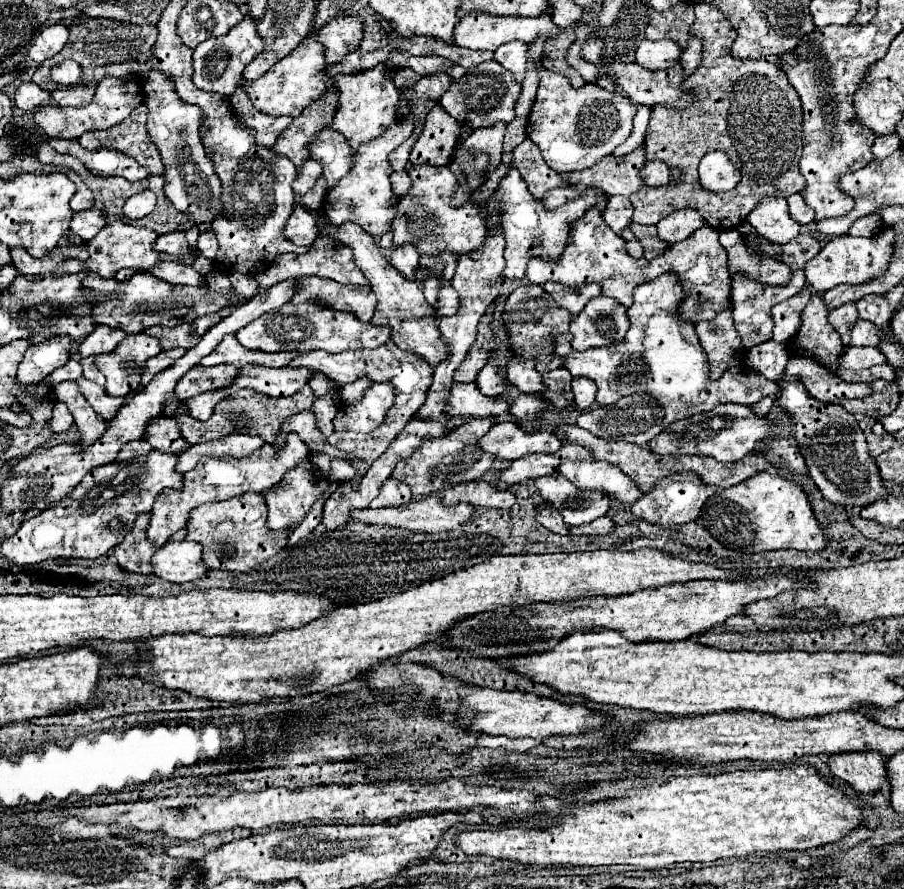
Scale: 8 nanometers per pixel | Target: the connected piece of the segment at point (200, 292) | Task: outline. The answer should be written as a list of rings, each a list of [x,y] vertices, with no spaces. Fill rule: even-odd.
[[[90,272],[82,284],[90,290],[100,290],[106,296],[102,302],[106,308],[112,304],[112,310],[96,310],[94,322],[122,328],[126,334],[138,334],[144,328],[154,326],[154,324],[176,326],[182,322],[192,322],[198,316],[218,312],[230,304],[228,296],[212,292],[206,284],[202,284],[202,286],[174,286],[174,284],[168,284],[168,282],[152,276],[152,274],[134,274],[130,280],[118,282],[114,278],[104,280],[98,274]]]

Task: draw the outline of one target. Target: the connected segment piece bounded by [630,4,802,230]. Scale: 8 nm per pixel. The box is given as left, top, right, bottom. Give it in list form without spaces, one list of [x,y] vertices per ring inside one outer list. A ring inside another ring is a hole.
[[[696,4],[696,20],[690,26],[690,34],[694,34],[702,40],[704,54],[702,54],[702,62],[700,62],[698,70],[684,82],[684,86],[698,92],[700,100],[682,112],[670,110],[664,106],[654,106],[650,124],[648,124],[648,132],[646,132],[646,142],[644,142],[646,160],[648,162],[662,160],[666,166],[670,166],[670,170],[680,170],[682,182],[674,184],[672,188],[652,186],[652,188],[644,188],[638,194],[634,194],[630,198],[630,202],[634,206],[632,222],[658,224],[662,218],[666,218],[674,210],[694,208],[694,210],[702,212],[702,218],[706,220],[706,224],[710,224],[716,230],[736,228],[758,206],[760,198],[766,198],[766,196],[788,198],[790,194],[802,190],[802,174],[798,170],[798,160],[802,154],[802,106],[800,106],[798,94],[794,92],[786,74],[778,66],[774,66],[772,62],[768,62],[764,58],[742,60],[734,58],[730,54],[730,46],[732,46],[736,34],[718,8],[706,6],[706,4]],[[710,150],[726,152],[730,162],[734,162],[734,166],[738,166],[738,170],[742,174],[742,182],[734,190],[710,192],[700,186],[696,168],[698,168],[700,158],[704,154],[708,154]]]

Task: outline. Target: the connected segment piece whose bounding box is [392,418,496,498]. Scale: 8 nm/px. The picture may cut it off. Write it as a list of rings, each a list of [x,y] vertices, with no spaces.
[[[494,418],[468,420],[466,424],[454,428],[452,432],[444,434],[442,438],[424,440],[420,444],[420,448],[408,460],[402,460],[396,464],[392,478],[406,482],[416,498],[436,494],[436,492],[444,490],[446,486],[456,486],[456,484],[464,484],[470,480],[478,480],[490,468],[490,464],[494,460],[494,454],[486,454],[484,450],[480,450],[478,436],[484,436],[494,422],[496,422]]]

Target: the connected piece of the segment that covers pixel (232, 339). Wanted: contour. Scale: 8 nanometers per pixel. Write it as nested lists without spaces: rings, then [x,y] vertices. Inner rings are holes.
[[[226,336],[210,356],[202,358],[202,366],[216,366],[216,364],[232,364],[232,366],[246,366],[246,364],[260,364],[270,368],[284,368],[290,366],[294,358],[302,356],[302,352],[278,352],[278,354],[266,354],[262,350],[246,350],[236,336]]]

